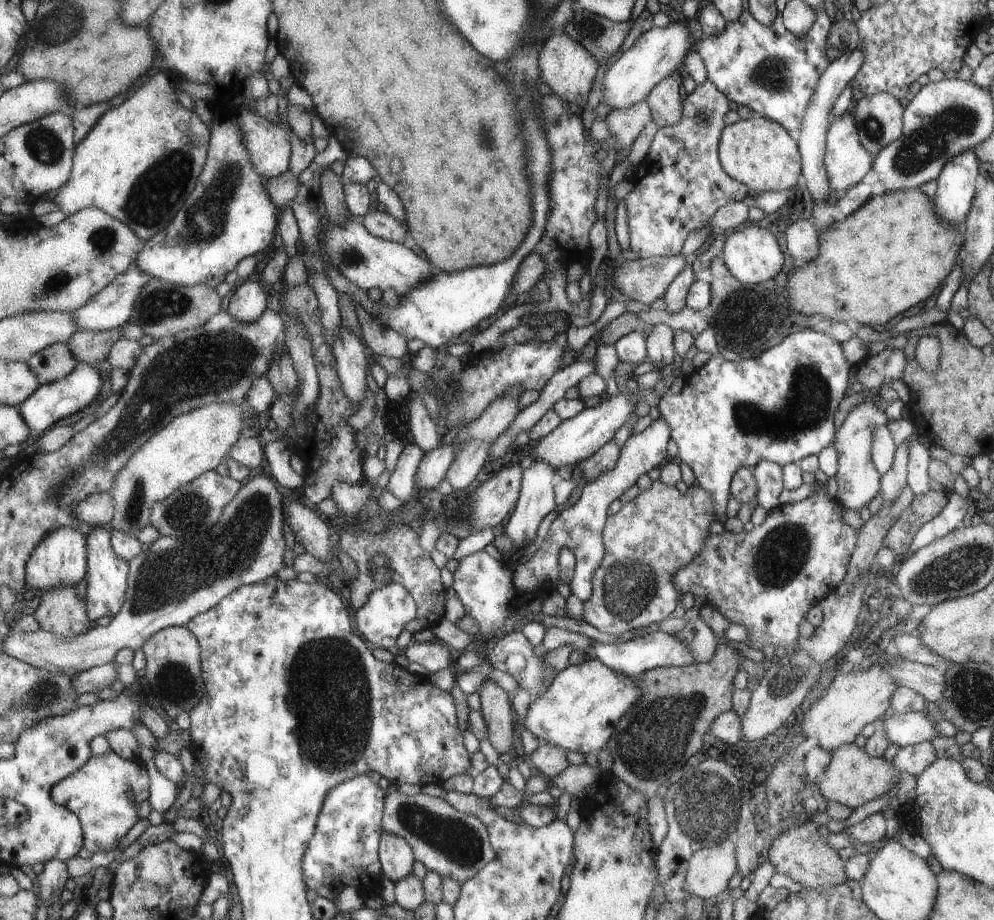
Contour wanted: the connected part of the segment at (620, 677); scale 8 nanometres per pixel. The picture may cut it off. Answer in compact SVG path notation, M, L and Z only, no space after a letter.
M590 655L582 663L568 665L558 672L550 688L529 706L524 719L525 726L541 743L563 748L566 752L579 752L585 755L599 752L615 734L619 720L641 698L643 688L636 682L636 679L616 672L598 657Z

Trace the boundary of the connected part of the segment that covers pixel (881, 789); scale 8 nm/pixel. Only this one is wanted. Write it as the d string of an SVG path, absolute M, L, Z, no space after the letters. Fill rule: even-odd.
M855 743L843 744L831 752L831 761L826 767L824 781L820 782L819 788L827 801L836 801L855 809L885 795L894 784L898 784L900 774L902 771L886 757L873 757L866 752L865 747L858 747Z

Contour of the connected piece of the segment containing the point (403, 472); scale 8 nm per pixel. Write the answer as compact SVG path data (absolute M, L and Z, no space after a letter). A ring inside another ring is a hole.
M414 442L405 445L403 454L399 456L399 462L391 473L386 490L392 492L403 504L415 497L415 474L424 453Z

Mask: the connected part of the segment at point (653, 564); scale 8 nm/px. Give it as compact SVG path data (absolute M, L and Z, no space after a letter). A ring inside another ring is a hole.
M654 481L616 514L608 515L603 530L604 556L593 574L592 594L583 602L583 620L614 636L652 622L666 624L680 596L673 577L703 550L710 524L716 520L714 505L711 494L697 481L686 494Z

